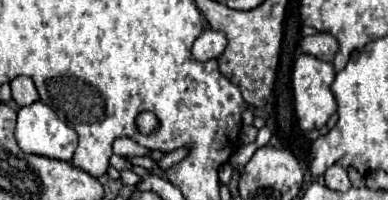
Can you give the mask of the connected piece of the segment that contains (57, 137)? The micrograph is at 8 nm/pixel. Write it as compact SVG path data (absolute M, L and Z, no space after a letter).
M34 102L18 110L18 146L26 154L40 154L56 160L70 160L78 146L78 134L66 126L44 102Z

